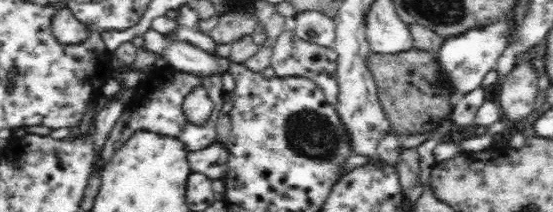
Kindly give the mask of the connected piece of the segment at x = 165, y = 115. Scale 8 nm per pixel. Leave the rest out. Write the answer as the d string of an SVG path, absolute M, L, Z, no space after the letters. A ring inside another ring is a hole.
M168 65L154 68L152 72L143 76L142 82L138 85L138 90L136 90L129 101L124 104L122 115L120 115L118 121L114 123L99 149L97 160L95 160L95 169L99 169L101 172L115 151L118 151L120 146L126 143L131 135L138 133L138 131L149 131L156 135L177 139L181 141L184 151L188 152L204 149L212 145L217 137L216 120L220 117L220 110L225 98L226 95L222 88L221 77L204 77L204 79L202 79L201 77L176 70ZM197 85L202 85L208 90L208 96L212 98L212 103L215 108L215 110L212 111L210 119L206 121L204 125L200 125L200 127L186 121L186 116L183 112L184 98Z

